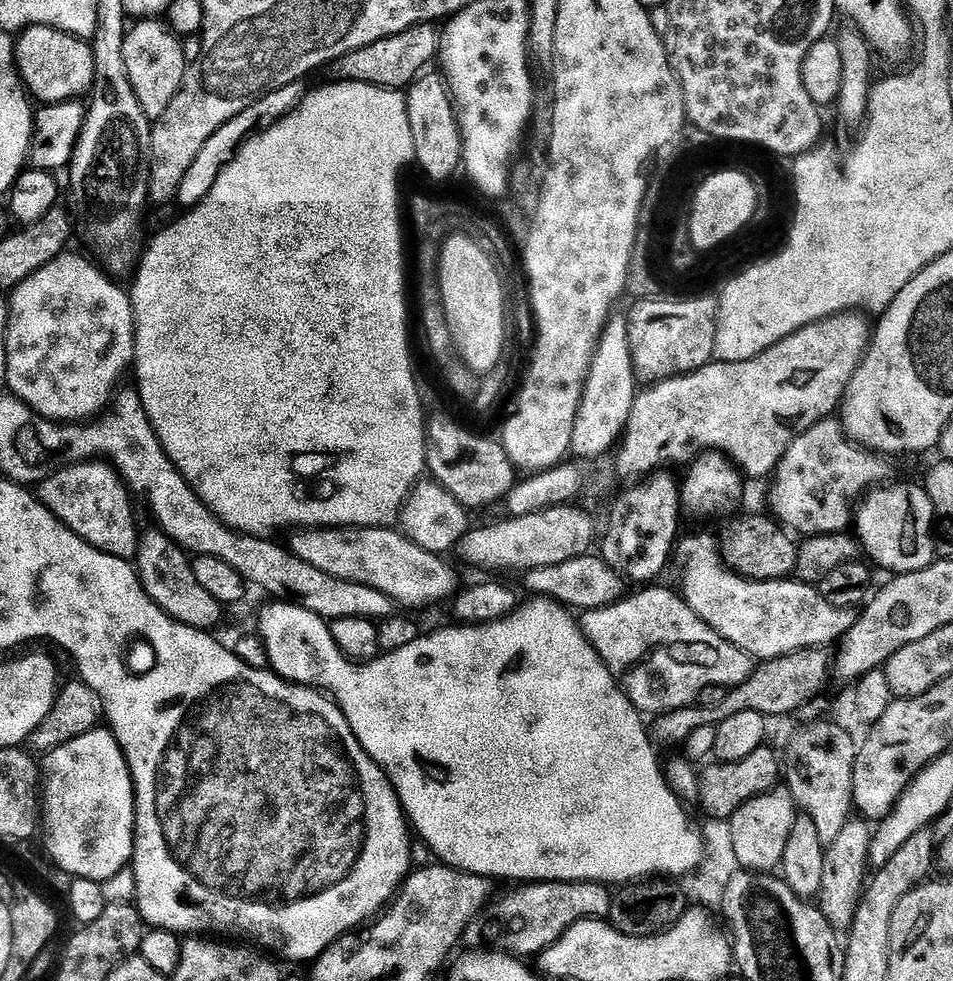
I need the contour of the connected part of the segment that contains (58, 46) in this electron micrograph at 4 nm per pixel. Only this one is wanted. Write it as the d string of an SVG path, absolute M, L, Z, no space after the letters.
M36 25L25 29L14 46L14 60L23 85L40 100L51 106L77 99L94 84L95 62L92 46L79 37L56 28Z

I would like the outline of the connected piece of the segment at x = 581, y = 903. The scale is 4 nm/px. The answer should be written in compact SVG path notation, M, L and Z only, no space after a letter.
M536 882L521 888L524 889L506 897L501 904L493 903L486 912L500 939L499 947L520 958L535 957L543 952L580 920L603 921L612 904L614 908L614 896L612 900L608 893L611 891L599 882Z

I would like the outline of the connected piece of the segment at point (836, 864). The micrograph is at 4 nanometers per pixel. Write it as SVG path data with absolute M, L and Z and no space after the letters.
M856 818L851 819L842 828L834 842L827 847L824 855L823 878L818 906L834 930L838 932L847 931L851 927L864 892L866 882L864 874L866 866L868 867L870 862L870 845L873 840L873 833L867 823L861 823L856 821Z

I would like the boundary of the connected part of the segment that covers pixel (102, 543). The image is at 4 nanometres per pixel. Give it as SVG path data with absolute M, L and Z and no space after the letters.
M72 462L55 469L38 485L38 499L61 524L100 552L131 561L138 552L138 532L136 536L136 520L128 496L129 489L107 462Z

